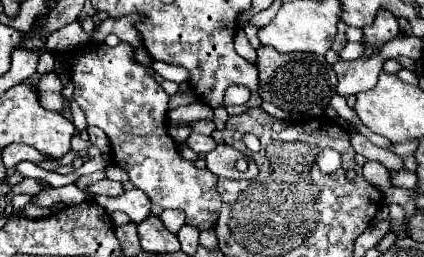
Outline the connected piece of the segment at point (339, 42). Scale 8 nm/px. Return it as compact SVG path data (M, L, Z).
M340 22L338 24L338 34L336 34L336 38L334 38L334 44L332 44L332 50L336 50L336 52L342 52L344 50L344 46L348 44L348 38L346 38L346 24L344 22Z

